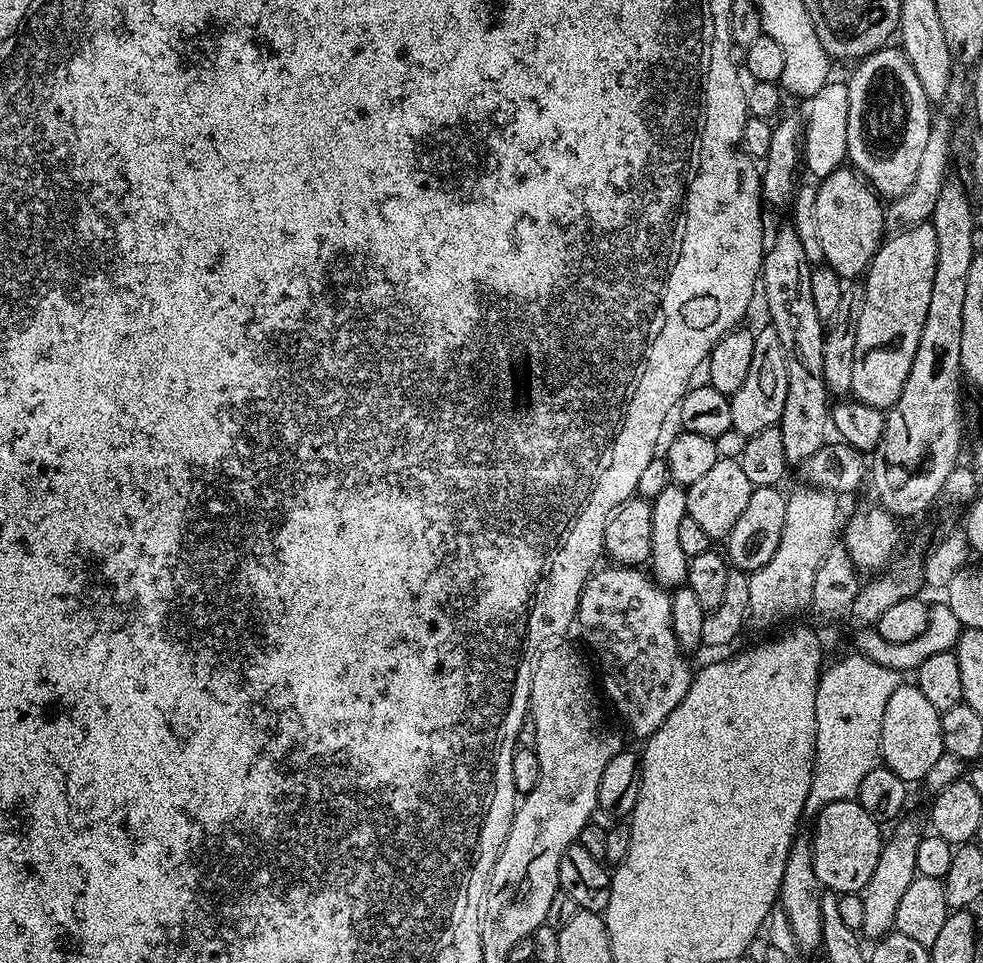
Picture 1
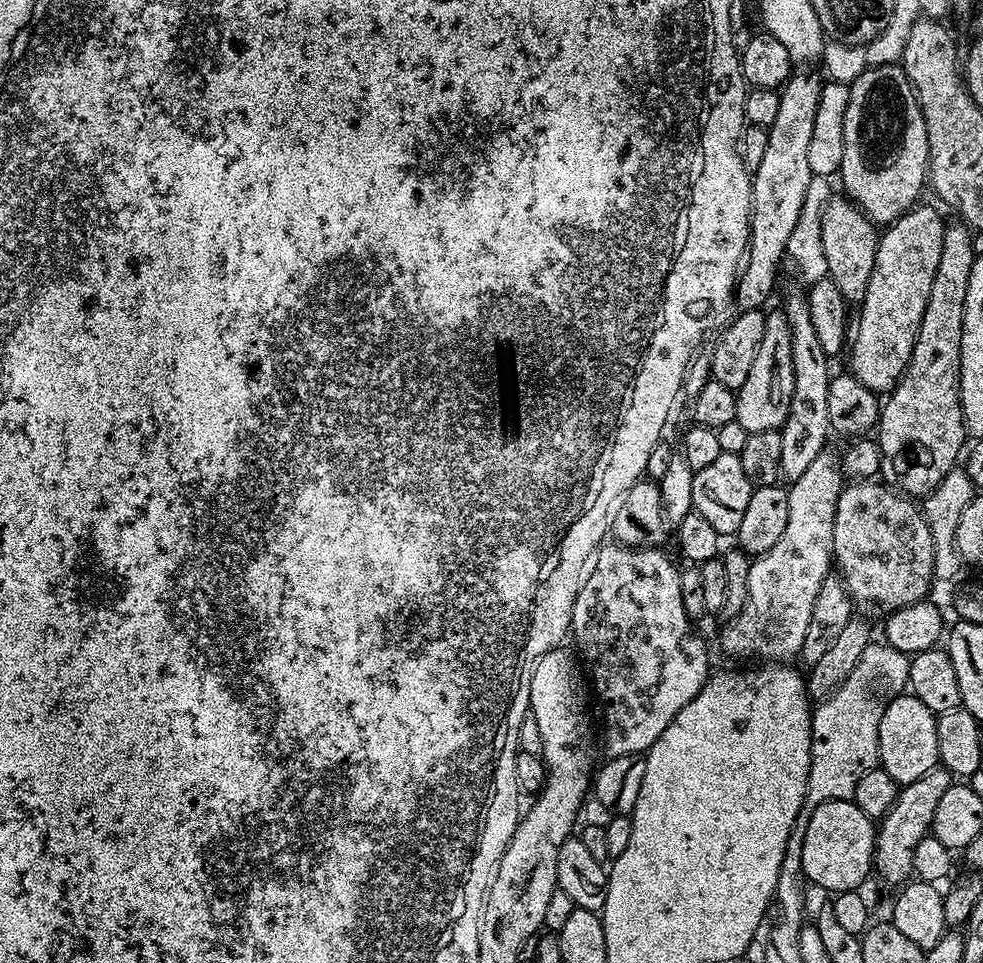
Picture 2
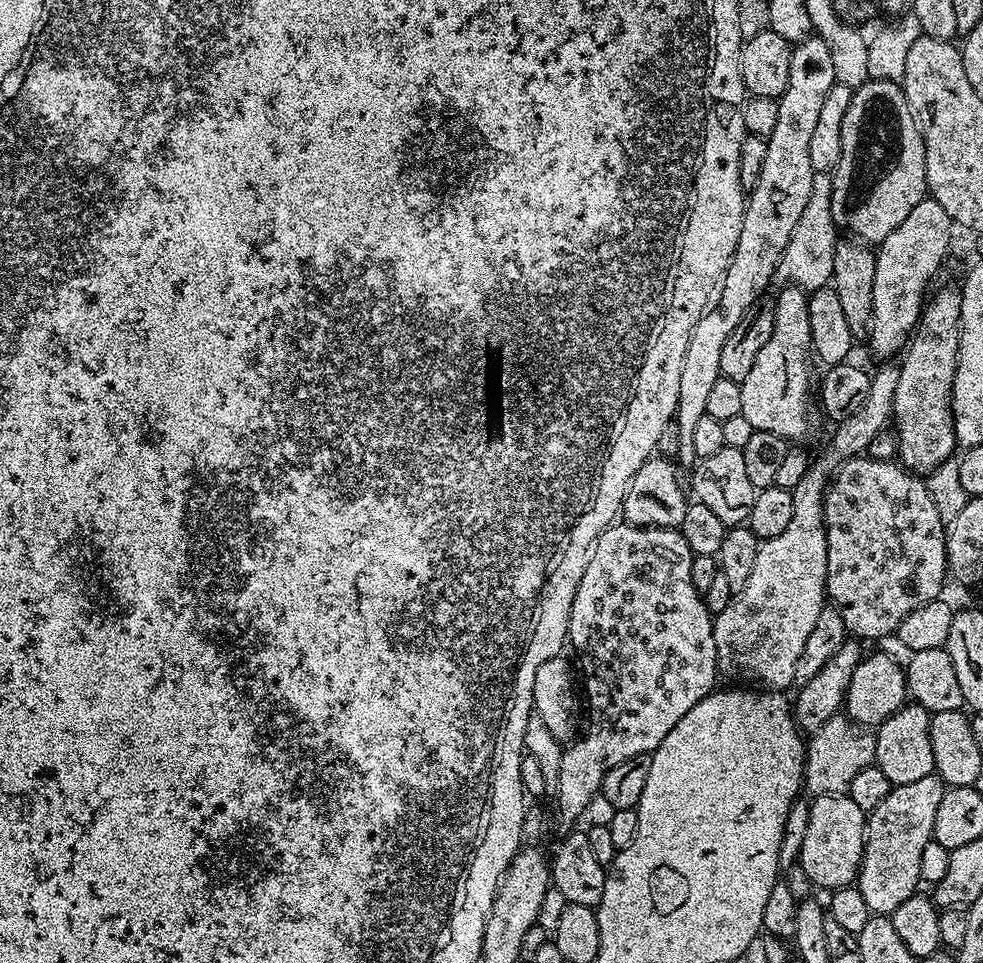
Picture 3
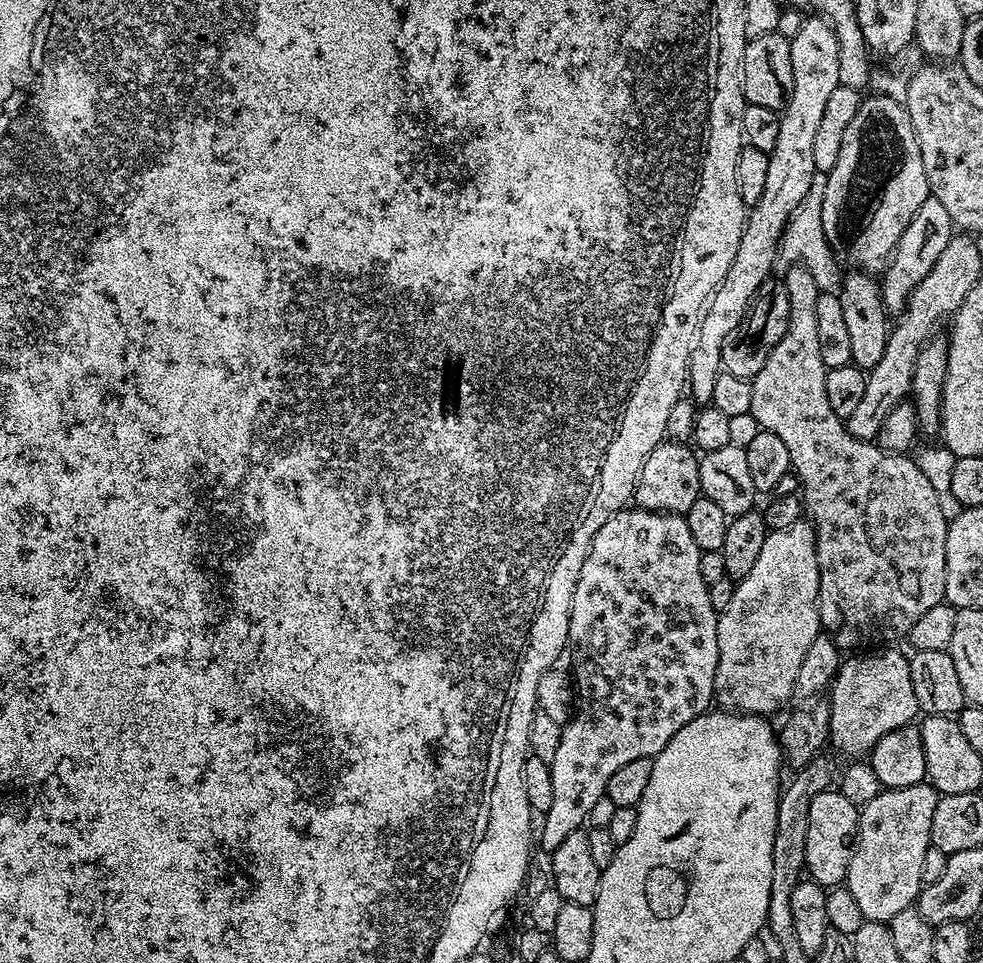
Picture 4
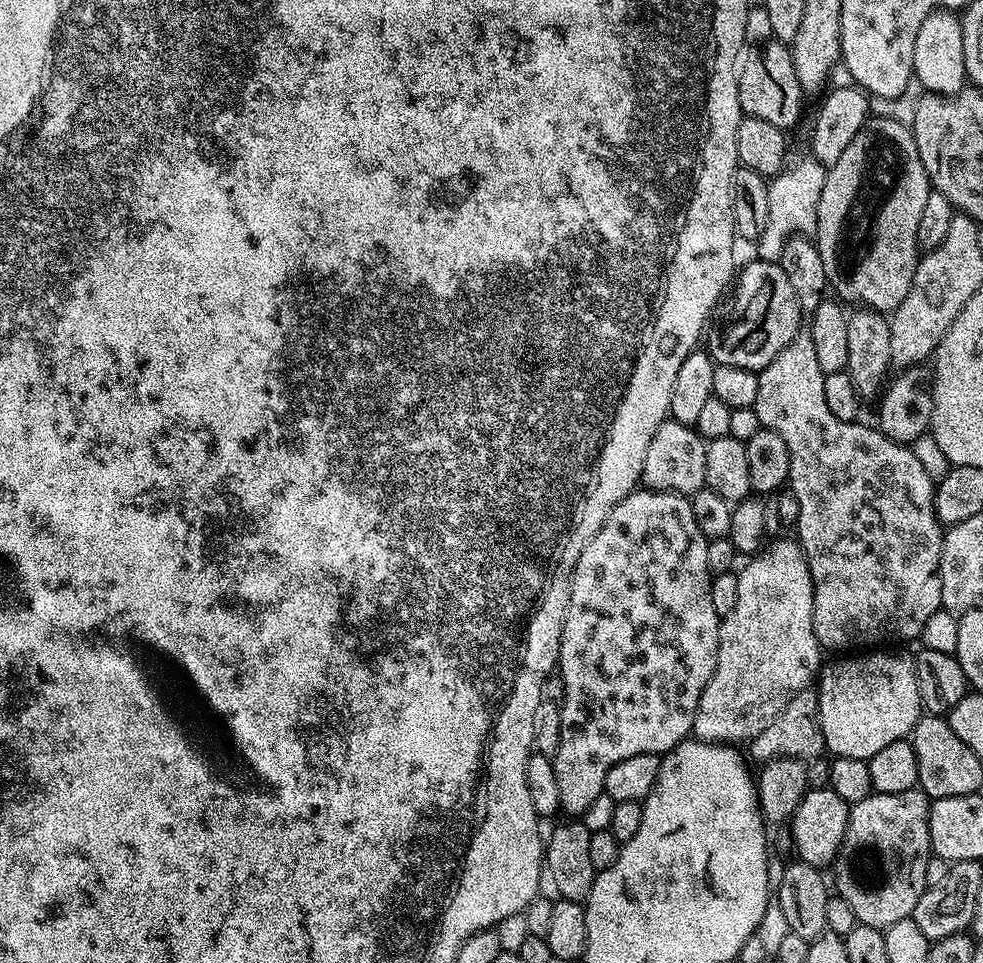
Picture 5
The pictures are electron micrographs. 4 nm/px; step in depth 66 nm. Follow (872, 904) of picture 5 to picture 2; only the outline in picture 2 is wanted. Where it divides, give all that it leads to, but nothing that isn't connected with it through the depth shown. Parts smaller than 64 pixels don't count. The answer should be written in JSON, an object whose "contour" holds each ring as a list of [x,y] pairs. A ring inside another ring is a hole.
{"contour":[[[937,766],[926,770],[922,778],[901,787],[894,806],[890,806],[890,810],[878,824],[874,857],[874,872],[877,877],[880,875],[886,883],[900,886],[913,875],[915,846],[924,836],[929,835],[938,801],[942,799],[942,794],[946,794],[946,790],[950,790],[953,782],[952,772],[943,766]]]}

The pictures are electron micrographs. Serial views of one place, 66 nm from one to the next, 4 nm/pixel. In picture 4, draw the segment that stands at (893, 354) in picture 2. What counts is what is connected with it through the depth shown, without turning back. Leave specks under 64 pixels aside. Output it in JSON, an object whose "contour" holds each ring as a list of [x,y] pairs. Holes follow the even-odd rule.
{"contour":[[[929,194],[926,202],[918,206],[918,214],[910,218],[910,226],[902,232],[902,238],[898,242],[896,249],[892,251],[892,258],[888,261],[888,267],[883,269],[882,279],[879,281],[880,293],[884,299],[884,307],[889,313],[899,314],[904,311],[904,305],[907,304],[910,294],[930,274],[930,266],[938,262],[938,254],[946,250],[946,242],[954,235],[954,225],[942,202]]]}

